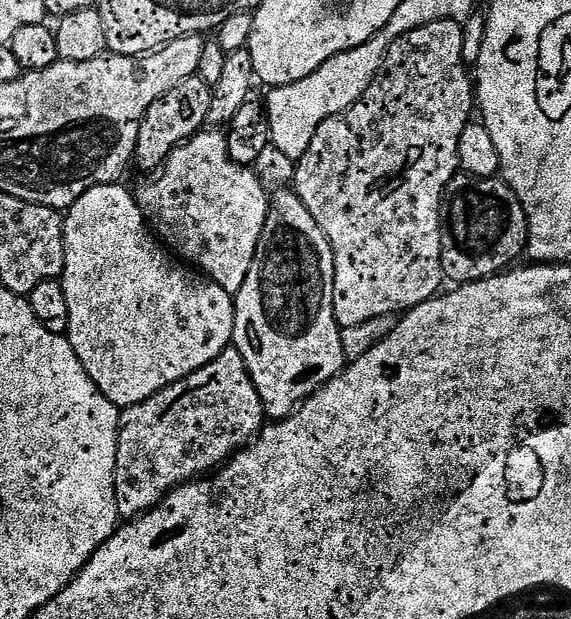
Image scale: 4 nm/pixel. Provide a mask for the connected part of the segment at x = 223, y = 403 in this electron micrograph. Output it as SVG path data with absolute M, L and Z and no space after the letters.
M230 347L224 349L215 360L209 365L205 365L197 373L192 373L189 377L183 378L164 389L162 393L156 393L151 400L143 402L141 405L131 405L124 410L123 424L121 426L121 438L117 444L117 464L120 472L123 474L123 483L117 486L117 512L122 518L133 519L138 515L149 512L150 509L157 508L166 497L181 485L187 485L191 481L204 478L214 471L222 468L228 462L229 458L235 453L245 448L260 434L263 428L263 404L261 397L257 393L257 386L254 385L252 377L249 375L249 366L245 364L245 356L240 348Z

